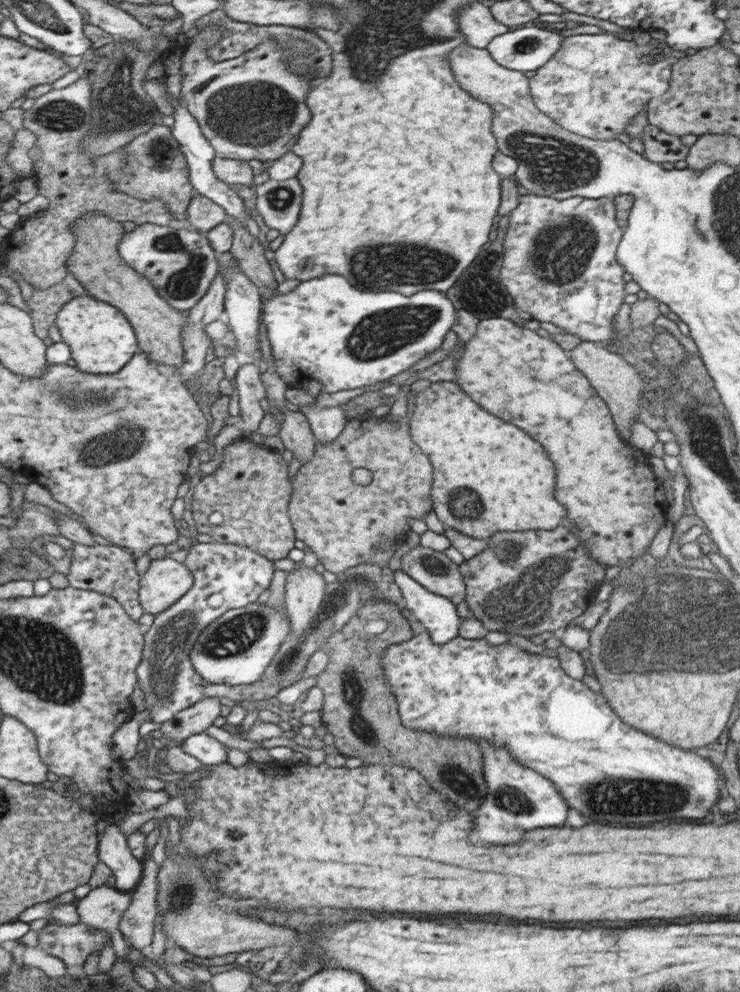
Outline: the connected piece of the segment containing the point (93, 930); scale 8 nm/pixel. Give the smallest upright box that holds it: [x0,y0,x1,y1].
[37,920,112,966]

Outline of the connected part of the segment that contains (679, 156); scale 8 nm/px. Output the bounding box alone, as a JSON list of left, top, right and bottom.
[641,125,689,164]

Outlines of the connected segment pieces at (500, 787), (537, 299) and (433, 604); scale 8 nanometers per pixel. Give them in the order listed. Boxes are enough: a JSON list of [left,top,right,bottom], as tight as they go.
[[474,742,566,844],[499,193,624,344],[394,571,462,644]]

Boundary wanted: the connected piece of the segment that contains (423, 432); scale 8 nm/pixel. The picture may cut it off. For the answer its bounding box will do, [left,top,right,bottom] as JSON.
[407,382,566,539]

